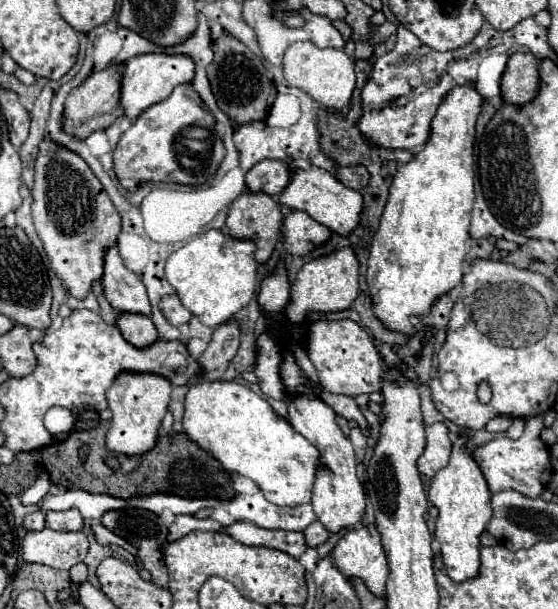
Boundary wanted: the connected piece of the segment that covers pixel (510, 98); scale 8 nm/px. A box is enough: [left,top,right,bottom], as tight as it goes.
[501,53,539,105]

